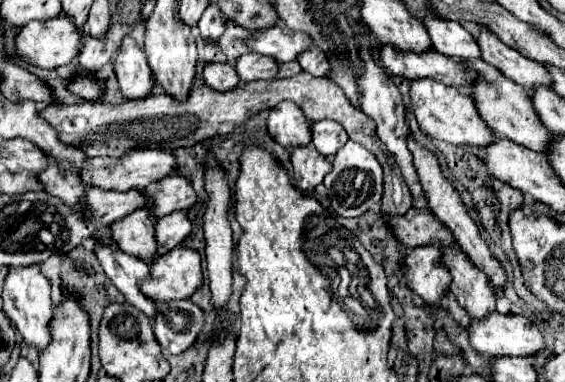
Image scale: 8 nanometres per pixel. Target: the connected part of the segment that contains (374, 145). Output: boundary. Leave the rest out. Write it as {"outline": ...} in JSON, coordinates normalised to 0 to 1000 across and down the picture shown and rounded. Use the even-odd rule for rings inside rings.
{"outline":[[[540,186],[515,207],[483,207],[483,212],[444,212],[423,223],[409,238],[381,238],[370,223],[342,223],[338,243],[327,264],[306,264],[296,243],[264,249],[257,264],[221,264],[214,275],[189,270],[133,270],[133,275],[80,275],[69,285],[69,301],[101,338],[108,374],[129,380],[136,390],[150,390],[154,411],[214,411],[228,390],[317,390],[342,385],[345,374],[366,369],[381,353],[402,353],[412,332],[434,322],[448,301],[483,285],[497,264],[526,270],[547,317],[589,312],[607,327],[618,364],[639,374],[657,401],[685,401],[685,390],[667,369],[664,327],[632,285],[618,275],[618,259],[589,212],[579,202],[554,202]]]}

